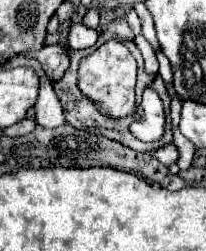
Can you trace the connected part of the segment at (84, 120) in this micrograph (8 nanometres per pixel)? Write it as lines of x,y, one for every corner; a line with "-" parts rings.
103,32
100,34
100,37
105,38
105,40
98,40
96,43
96,47
88,48
87,50
73,50
69,49
69,58
71,60
71,70
59,80
59,82
55,82
55,94
57,94
57,98
61,100
61,104
63,104
63,112
65,112
65,120
71,124
71,126
75,126
75,128
79,128
79,130
89,130
89,132
101,132
103,136
107,136
107,138
111,138
111,140
117,140
117,142
121,142
121,144
125,144
125,146
129,146
129,148
133,148
133,150
137,150
137,152
151,152
151,150
157,150
159,146
163,146
163,144
167,144
167,142
171,142
171,124
169,124
169,120
167,120
167,124
165,124
165,134
163,134
163,138
159,140
159,142
151,142
151,144
145,144
145,142
141,142
141,140
137,140
135,136
131,136
129,134
129,126
135,119
133,116
121,118
121,120
109,120
109,118
103,118
99,112
97,112
97,108
93,106
93,102
85,96
79,90
77,84
77,69
79,67
80,60
92,52
96,50
100,45
102,45
105,41
111,39
111,35
109,32

